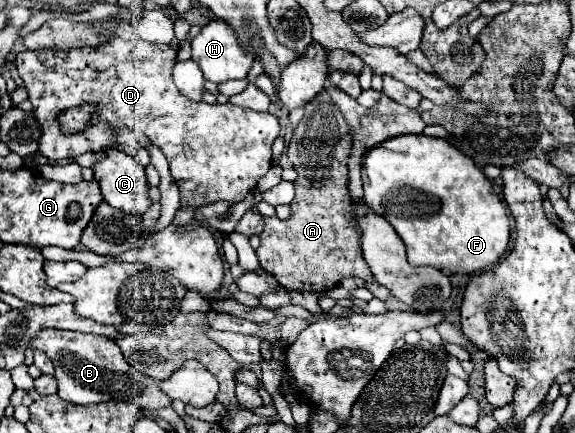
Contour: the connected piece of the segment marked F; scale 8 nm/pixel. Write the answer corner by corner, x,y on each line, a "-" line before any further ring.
425,134
389,138
381,146
367,150
361,164
361,178
367,206
395,228
407,248
411,266
433,266
445,274
473,274
495,266
507,252
509,216
499,194
475,162
447,140

